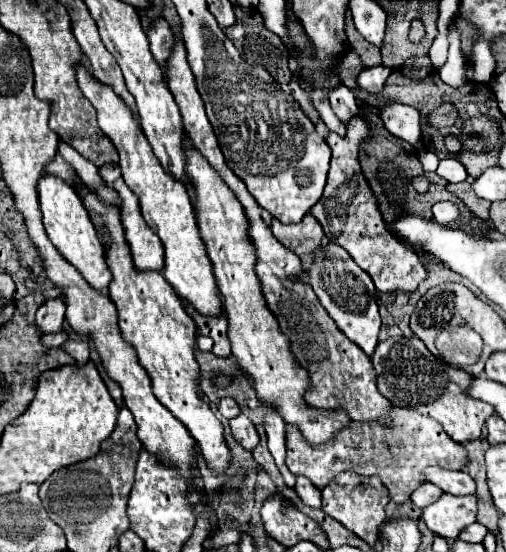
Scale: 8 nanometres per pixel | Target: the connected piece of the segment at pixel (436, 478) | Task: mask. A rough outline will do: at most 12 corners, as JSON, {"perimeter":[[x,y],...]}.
{"perimeter":[[423,470],[427,482],[449,494],[475,494],[465,470]]}

